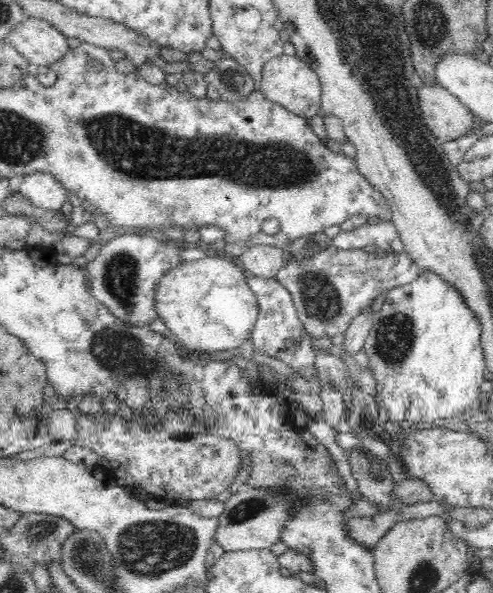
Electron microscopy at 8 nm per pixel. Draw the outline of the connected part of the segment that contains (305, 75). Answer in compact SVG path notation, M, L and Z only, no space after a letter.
M281 55L271 59L263 67L264 81L261 93L270 101L289 111L310 119L321 109L322 86L318 73L297 55Z

